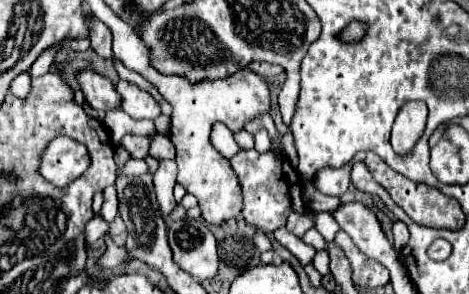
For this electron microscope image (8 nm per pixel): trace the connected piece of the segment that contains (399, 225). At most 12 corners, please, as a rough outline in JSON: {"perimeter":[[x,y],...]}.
{"perimeter":[[396,220],[392,227],[393,245],[401,251],[409,241],[407,225]]}

